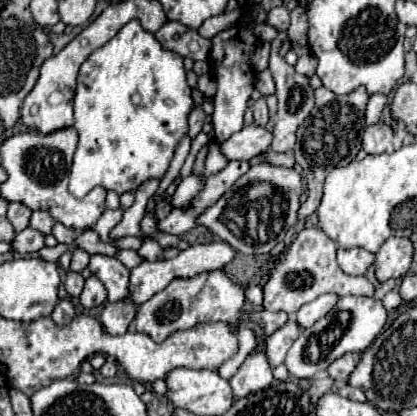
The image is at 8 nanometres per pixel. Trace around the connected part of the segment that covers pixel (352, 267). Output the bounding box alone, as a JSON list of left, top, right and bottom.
[338,248,374,276]

